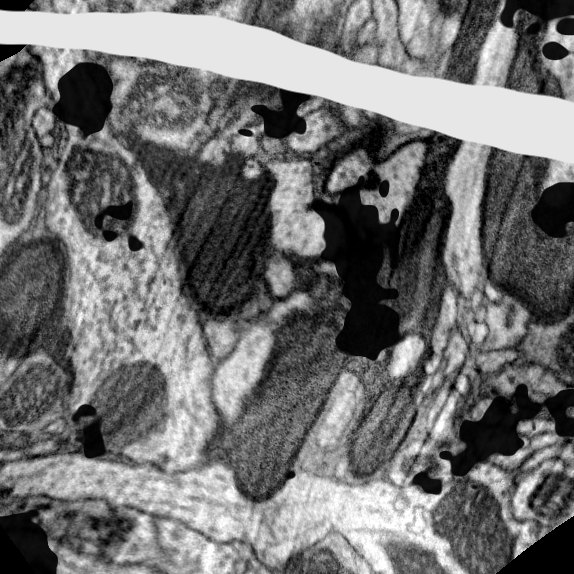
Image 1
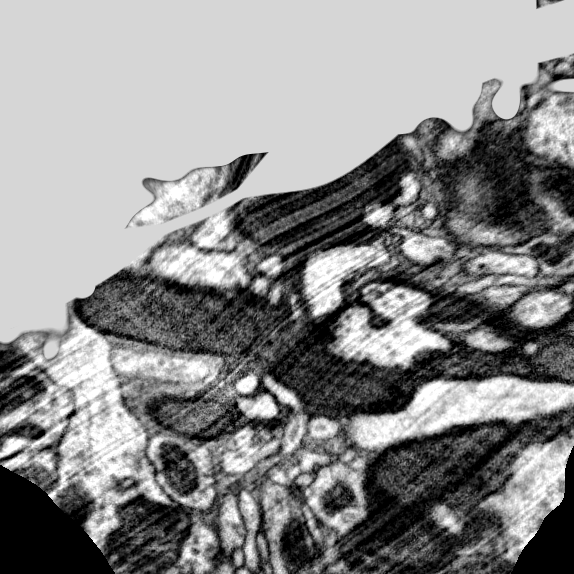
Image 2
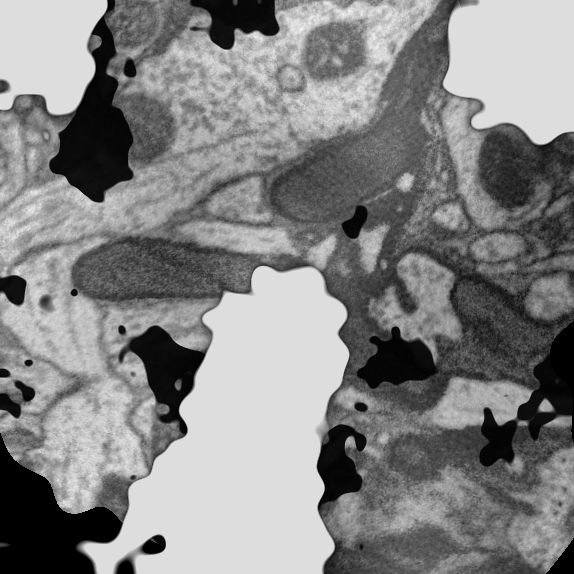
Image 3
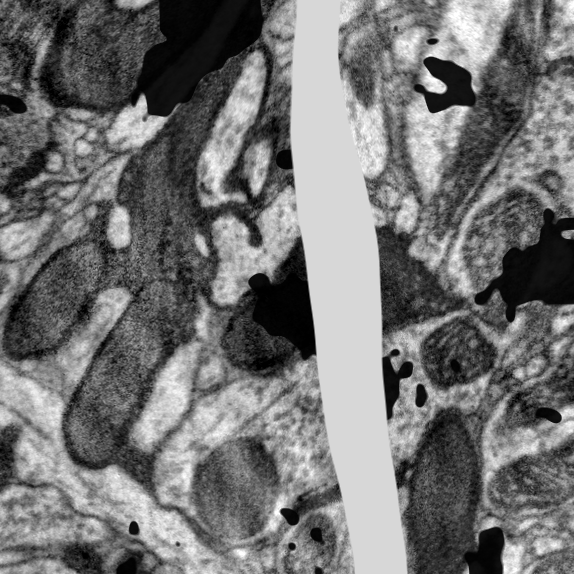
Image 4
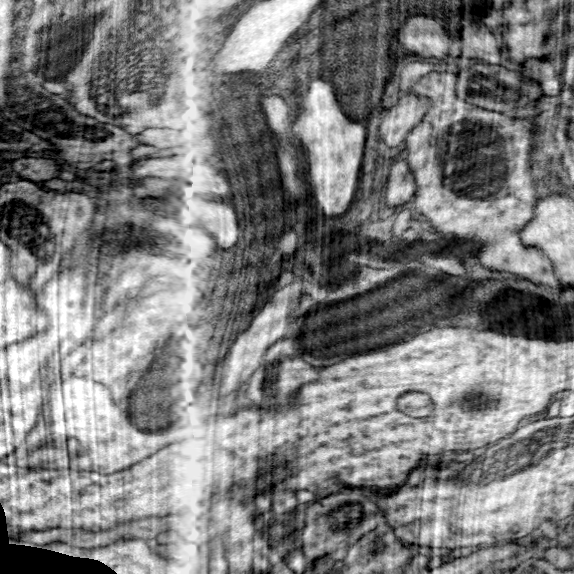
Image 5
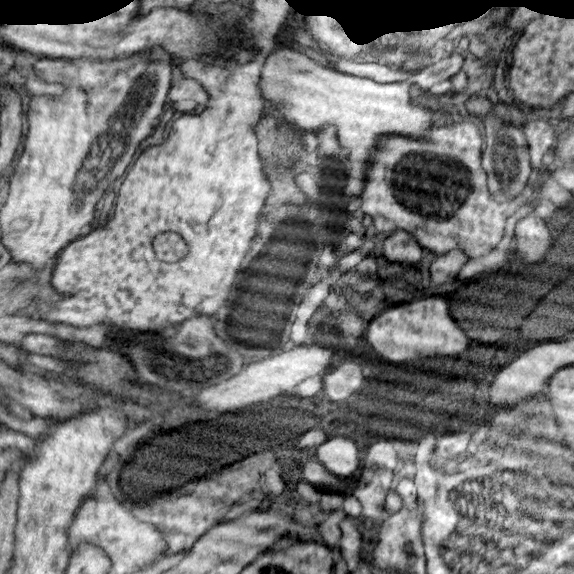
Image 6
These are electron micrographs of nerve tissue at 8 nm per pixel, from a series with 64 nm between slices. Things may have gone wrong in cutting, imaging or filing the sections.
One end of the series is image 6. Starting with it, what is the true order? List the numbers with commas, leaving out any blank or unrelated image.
6, 5, 3, 2, 1, 4

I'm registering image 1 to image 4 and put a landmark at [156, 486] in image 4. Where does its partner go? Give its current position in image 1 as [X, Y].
[182, 459]

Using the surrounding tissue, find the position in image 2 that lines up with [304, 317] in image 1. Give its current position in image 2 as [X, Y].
[247, 301]

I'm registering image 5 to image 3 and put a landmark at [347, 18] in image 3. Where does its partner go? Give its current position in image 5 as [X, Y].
[521, 406]

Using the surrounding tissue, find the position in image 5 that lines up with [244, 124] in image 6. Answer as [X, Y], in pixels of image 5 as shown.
[550, 354]

